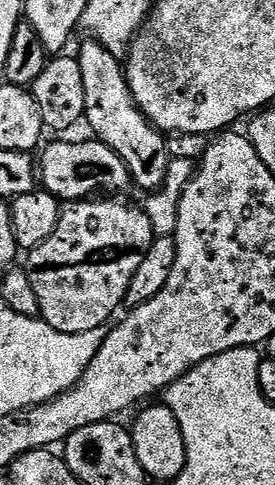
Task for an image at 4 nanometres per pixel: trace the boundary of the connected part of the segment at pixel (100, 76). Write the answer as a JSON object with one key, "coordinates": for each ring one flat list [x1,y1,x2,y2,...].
{"coordinates":[[86,41,82,52,76,55,80,73,84,73,85,122,95,131,97,142,111,147,130,171,135,184,143,187,146,193,156,192,164,186,168,177,172,152,166,148,167,136,159,131,147,119,130,92,130,83,126,79,124,63,106,47,93,41]]}

